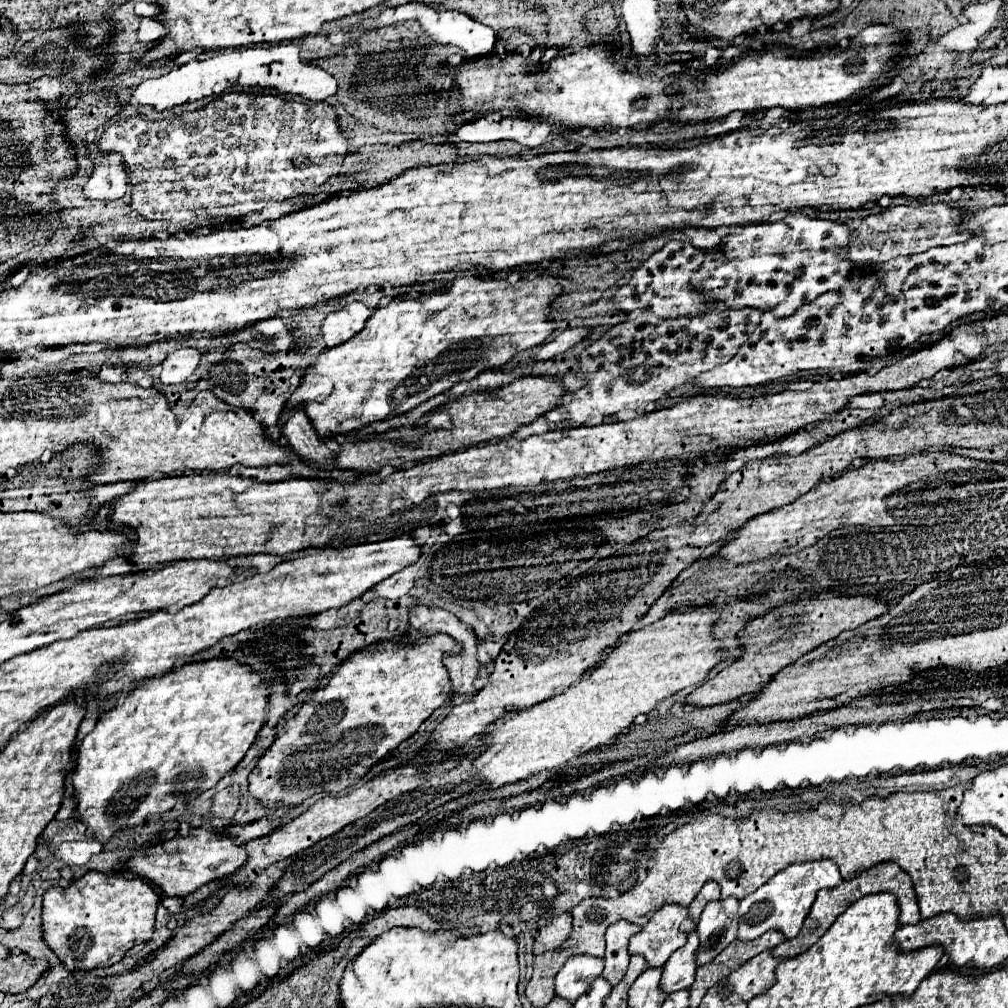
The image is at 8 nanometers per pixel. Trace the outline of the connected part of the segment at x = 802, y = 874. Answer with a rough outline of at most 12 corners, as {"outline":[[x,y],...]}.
{"outline":[[832,859],[778,871],[740,901],[738,939],[796,937]]}

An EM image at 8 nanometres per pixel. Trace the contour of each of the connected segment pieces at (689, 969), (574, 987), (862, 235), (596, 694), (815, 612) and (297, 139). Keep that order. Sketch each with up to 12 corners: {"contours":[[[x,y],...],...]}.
{"contours":[[[698,933],[664,965],[662,991],[674,993],[694,983]],[[572,955],[560,967],[556,995],[574,1003],[602,973],[604,959]],[[946,203],[873,207],[850,261],[884,263],[964,243]],[[710,605],[628,633],[566,693],[510,711],[486,787],[608,745],[720,661]],[[812,597],[742,631],[744,655],[696,689],[696,707],[758,693],[884,599]],[[224,93],[108,127],[131,208],[238,219],[312,195],[348,141],[328,103]]]}

